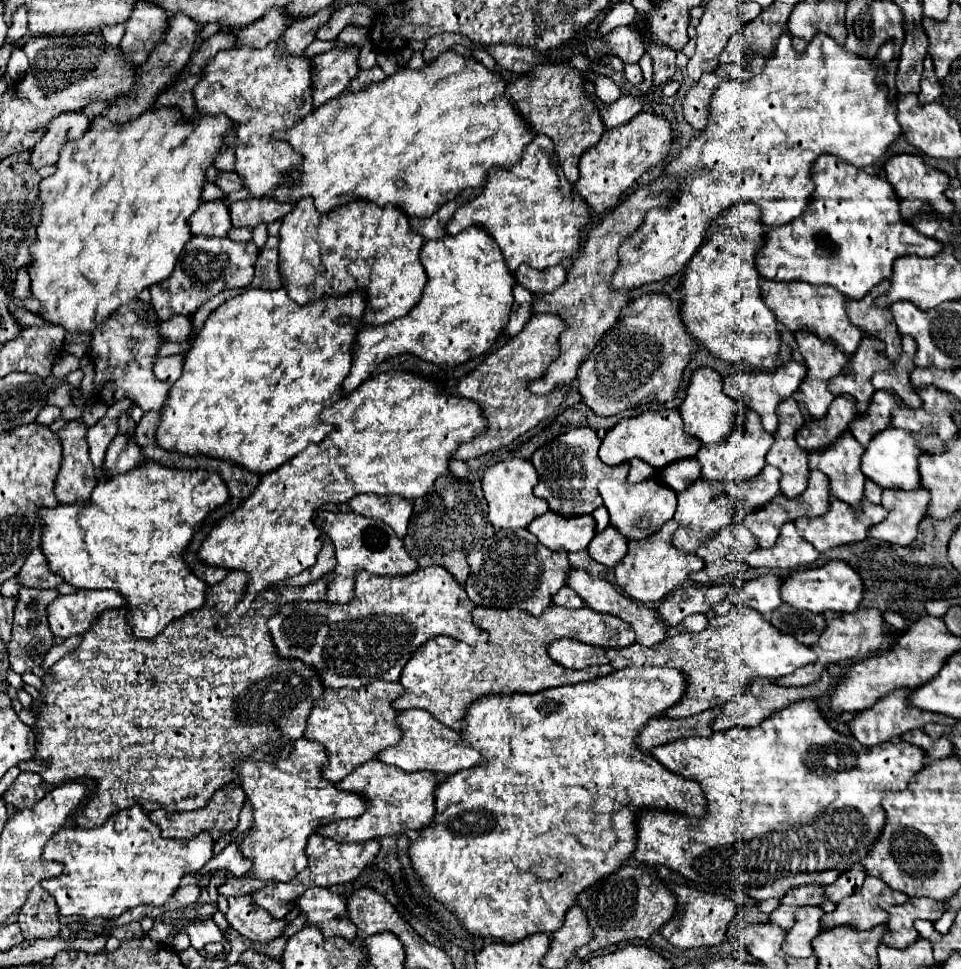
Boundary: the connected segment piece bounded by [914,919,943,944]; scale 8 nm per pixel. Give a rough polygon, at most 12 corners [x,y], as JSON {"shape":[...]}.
{"shape":[[916,920],[914,928],[920,938],[939,943],[943,935],[937,932],[933,922]]}

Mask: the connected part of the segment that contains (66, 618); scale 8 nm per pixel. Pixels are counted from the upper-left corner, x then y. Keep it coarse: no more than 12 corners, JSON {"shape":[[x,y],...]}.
{"shape":[[72,592],[48,604],[54,636],[84,632],[122,606],[116,592]]}

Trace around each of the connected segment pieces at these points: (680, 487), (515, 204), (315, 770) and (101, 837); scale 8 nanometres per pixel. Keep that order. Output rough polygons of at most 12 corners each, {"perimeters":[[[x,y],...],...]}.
{"perimeters":[[[680,460],[656,478],[674,492],[684,492],[700,478],[700,466]],[[548,136],[482,194],[446,234],[484,228],[516,274],[576,258],[594,212],[572,192]],[[324,746],[286,760],[242,762],[252,806],[244,876],[288,882],[314,828],[364,812],[320,776]],[[144,810],[60,828],[40,886],[60,916],[162,906],[214,840],[164,840]]]}

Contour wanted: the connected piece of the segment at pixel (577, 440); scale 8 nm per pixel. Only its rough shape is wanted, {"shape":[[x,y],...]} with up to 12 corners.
{"shape":[[574,428],[532,454],[534,496],[560,516],[602,506],[606,466],[592,428]]}

